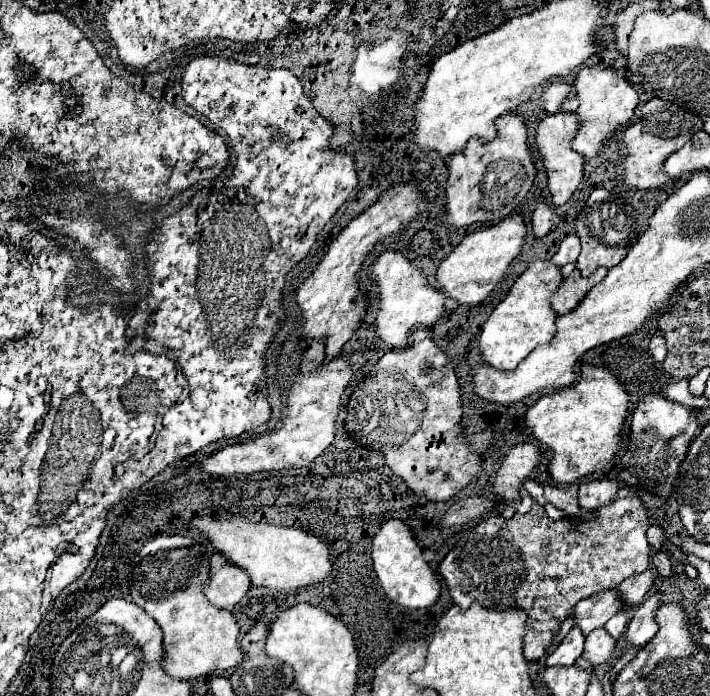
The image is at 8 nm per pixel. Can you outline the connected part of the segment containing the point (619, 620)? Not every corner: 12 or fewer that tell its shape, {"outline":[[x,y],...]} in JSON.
{"outline":[[629,612],[613,616],[605,630],[613,638],[623,638]]}

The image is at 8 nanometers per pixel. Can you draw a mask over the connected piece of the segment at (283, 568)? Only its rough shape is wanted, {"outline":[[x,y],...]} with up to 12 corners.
{"outline":[[193,518],[253,586],[299,590],[331,574],[327,542],[299,528]]}

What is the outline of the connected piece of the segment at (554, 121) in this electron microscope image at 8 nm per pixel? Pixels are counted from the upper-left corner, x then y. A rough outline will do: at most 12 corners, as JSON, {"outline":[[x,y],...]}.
{"outline":[[575,112],[545,116],[535,154],[555,206],[573,196],[585,158],[571,148]]}

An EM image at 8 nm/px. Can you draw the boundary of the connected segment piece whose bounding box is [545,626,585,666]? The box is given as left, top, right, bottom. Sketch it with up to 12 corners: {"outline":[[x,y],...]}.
{"outline":[[577,626],[547,656],[547,666],[571,666],[583,654]]}

